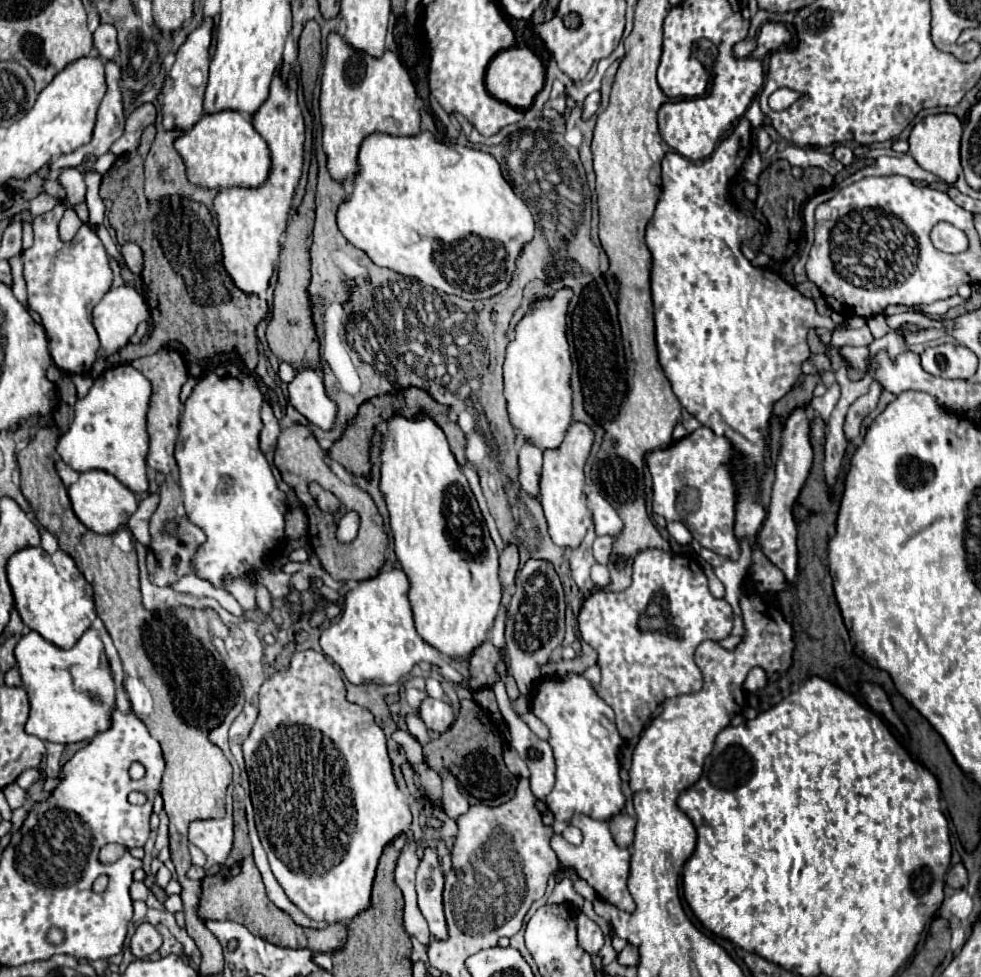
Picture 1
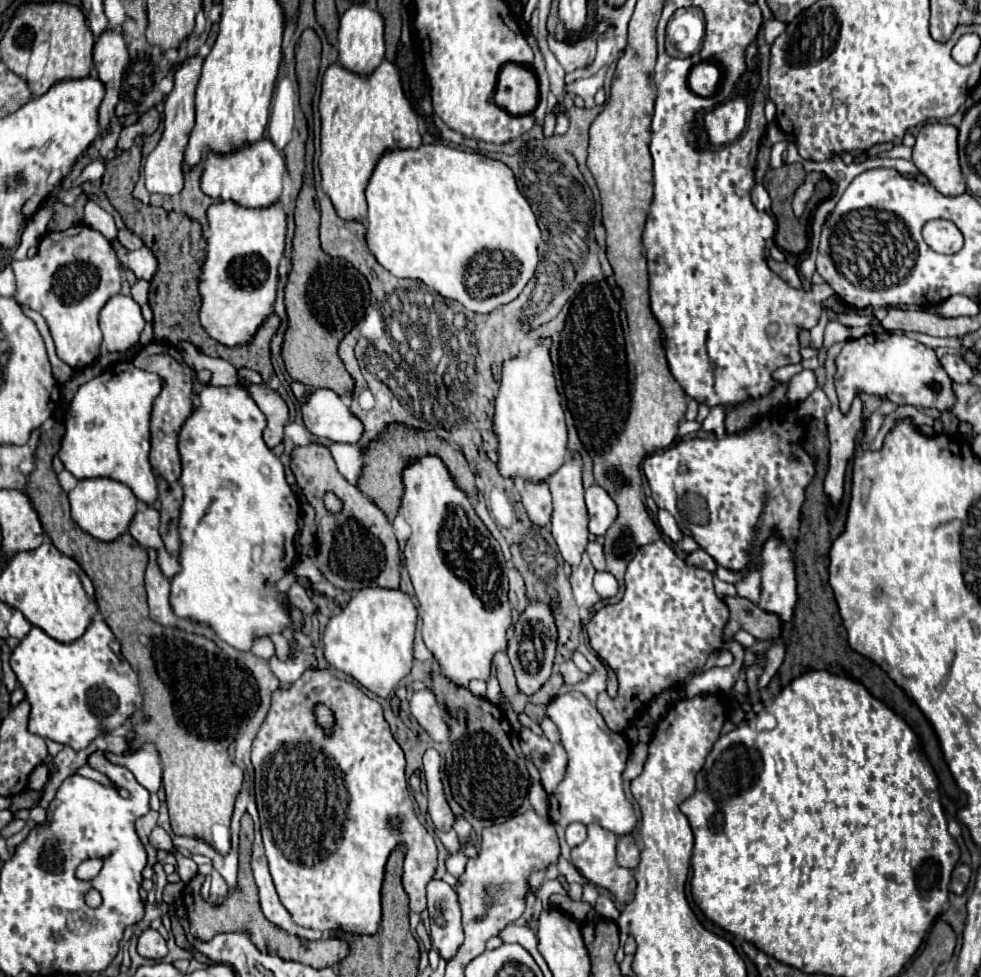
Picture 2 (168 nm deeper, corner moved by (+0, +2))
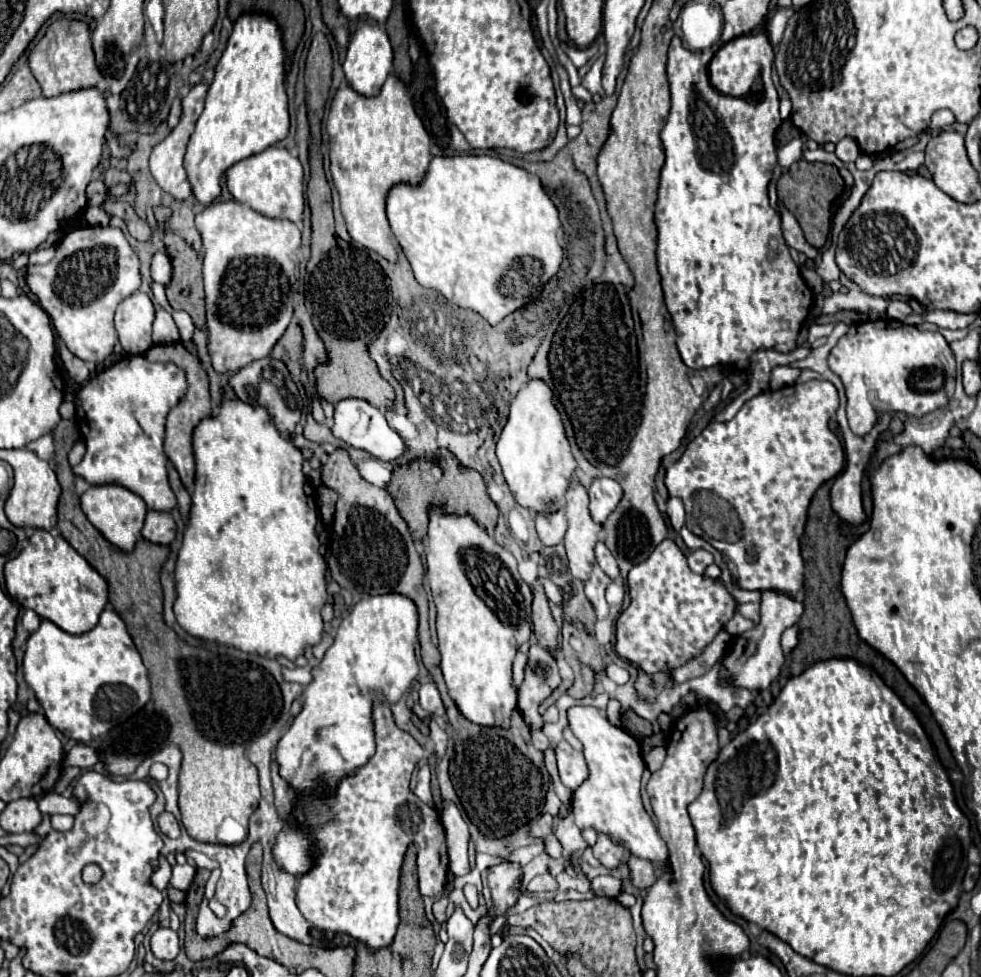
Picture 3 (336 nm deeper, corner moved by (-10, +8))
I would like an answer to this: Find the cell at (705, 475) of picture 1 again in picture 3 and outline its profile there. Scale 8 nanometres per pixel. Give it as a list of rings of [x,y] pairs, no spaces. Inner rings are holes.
[[[806,381],[778,391],[762,391],[748,399],[732,421],[710,423],[686,447],[682,459],[668,467],[666,487],[672,497],[682,497],[686,505],[686,527],[722,553],[732,571],[732,581],[740,589],[780,591],[788,597],[800,595],[804,574],[800,537],[804,533],[808,503],[824,481],[844,469],[842,443],[828,427],[830,413],[836,413],[836,409],[838,391],[828,381]],[[770,399],[774,399],[774,415],[770,411]],[[748,549],[750,555],[746,555]]]

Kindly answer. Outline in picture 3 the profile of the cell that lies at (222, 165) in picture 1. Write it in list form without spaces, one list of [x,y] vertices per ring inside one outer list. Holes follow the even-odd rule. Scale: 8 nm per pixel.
[[[270,147],[264,153],[252,155],[228,169],[226,183],[228,191],[236,201],[248,205],[250,209],[272,217],[272,219],[288,219],[298,223],[304,219],[304,169],[298,157],[290,155],[282,147]]]

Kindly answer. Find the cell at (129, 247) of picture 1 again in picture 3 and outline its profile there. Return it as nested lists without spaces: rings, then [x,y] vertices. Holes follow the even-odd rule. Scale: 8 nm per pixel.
[[[130,209],[130,221],[126,221],[126,225],[128,225],[132,237],[138,239],[138,241],[148,241],[150,235],[152,235],[152,229],[148,227],[148,223],[144,223],[144,221],[134,213],[134,209]]]

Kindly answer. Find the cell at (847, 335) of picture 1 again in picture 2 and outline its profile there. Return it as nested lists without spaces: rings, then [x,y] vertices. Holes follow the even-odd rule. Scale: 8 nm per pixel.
[[[804,369],[802,373],[798,373],[798,375],[794,375],[790,379],[788,401],[802,401],[802,399],[806,399],[816,387],[818,387],[816,373],[812,369]]]

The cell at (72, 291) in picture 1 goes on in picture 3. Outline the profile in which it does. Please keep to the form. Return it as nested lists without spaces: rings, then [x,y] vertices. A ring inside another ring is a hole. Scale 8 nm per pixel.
[[[78,227],[68,231],[56,247],[56,257],[46,265],[28,265],[26,283],[30,291],[38,297],[40,307],[52,319],[52,325],[58,337],[68,345],[68,349],[82,361],[104,361],[118,341],[114,329],[114,311],[120,301],[138,291],[140,279],[140,261],[128,239],[118,227]]]

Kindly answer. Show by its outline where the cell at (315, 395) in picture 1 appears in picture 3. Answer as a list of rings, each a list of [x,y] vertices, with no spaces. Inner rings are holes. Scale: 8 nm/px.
[[[348,399],[348,401],[340,401],[334,405],[334,427],[332,427],[334,437],[342,439],[344,443],[348,443],[354,449],[362,449],[368,455],[380,459],[380,461],[396,461],[406,453],[406,443],[404,439],[388,425],[386,417],[380,413],[380,409],[376,409],[374,405],[370,405],[368,401],[356,401],[356,399]]]

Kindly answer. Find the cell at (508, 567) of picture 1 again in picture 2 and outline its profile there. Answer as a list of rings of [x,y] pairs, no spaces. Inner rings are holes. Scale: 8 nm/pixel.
[[[508,569],[508,581],[510,581],[510,591],[508,591],[508,599],[510,603],[516,607],[516,611],[520,613],[522,607],[526,607],[528,597],[526,597],[526,589],[524,589],[524,581],[522,575],[518,573],[518,569]]]

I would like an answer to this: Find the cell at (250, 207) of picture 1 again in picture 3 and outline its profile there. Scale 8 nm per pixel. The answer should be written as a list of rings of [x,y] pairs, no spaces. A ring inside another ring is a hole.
[[[216,201],[212,203],[210,207],[206,207],[202,213],[196,215],[196,229],[200,231],[200,239],[202,239],[202,277],[204,277],[204,291],[206,291],[206,327],[208,327],[208,343],[206,343],[206,349],[208,349],[208,355],[210,355],[210,361],[212,361],[212,367],[218,371],[218,373],[234,373],[238,369],[242,369],[244,365],[250,365],[252,361],[256,359],[262,359],[262,357],[268,357],[274,349],[274,345],[278,343],[278,339],[284,335],[286,327],[290,325],[292,321],[292,297],[288,297],[290,293],[290,281],[294,281],[294,263],[290,259],[290,255],[300,247],[300,229],[296,225],[292,225],[290,221],[276,221],[276,219],[270,219],[270,217],[264,217],[256,211],[252,211],[248,205],[242,205],[238,201]]]

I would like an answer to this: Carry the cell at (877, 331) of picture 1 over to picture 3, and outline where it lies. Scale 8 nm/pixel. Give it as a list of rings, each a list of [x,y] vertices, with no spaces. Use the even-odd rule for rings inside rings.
[[[892,299],[892,301],[890,301],[890,305],[888,305],[886,315],[888,315],[890,319],[904,321],[904,317],[906,317],[906,315],[910,315],[910,307],[908,307],[908,303],[906,303],[906,301],[902,301],[902,299]]]

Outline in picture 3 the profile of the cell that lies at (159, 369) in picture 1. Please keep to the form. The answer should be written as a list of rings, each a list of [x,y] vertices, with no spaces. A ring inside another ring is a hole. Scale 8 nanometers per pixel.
[[[172,343],[172,345],[154,345],[146,351],[146,359],[148,361],[170,361],[176,367],[180,367],[186,373],[188,379],[188,393],[186,399],[180,401],[180,405],[176,405],[170,413],[168,413],[168,421],[166,421],[166,439],[164,439],[164,453],[168,455],[168,459],[174,463],[174,467],[180,473],[180,479],[184,483],[184,487],[188,491],[192,491],[194,485],[194,453],[192,453],[192,431],[194,427],[212,415],[212,403],[210,403],[210,391],[208,391],[208,375],[202,369],[198,357],[192,357],[182,343]]]

